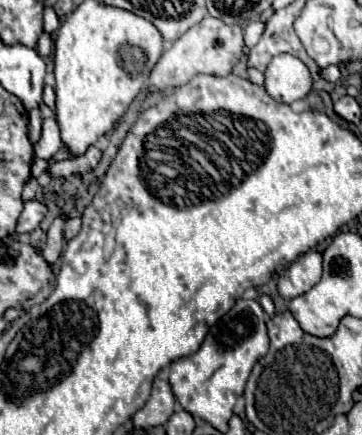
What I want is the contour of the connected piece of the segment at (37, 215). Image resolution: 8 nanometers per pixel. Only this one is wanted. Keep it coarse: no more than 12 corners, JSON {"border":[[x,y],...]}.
{"border":[[25,202],[17,222],[17,234],[33,232],[45,218],[47,206]]}

